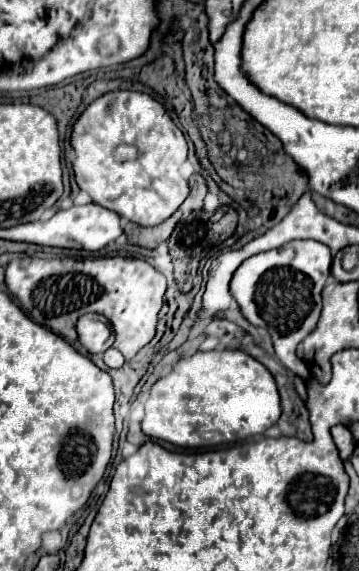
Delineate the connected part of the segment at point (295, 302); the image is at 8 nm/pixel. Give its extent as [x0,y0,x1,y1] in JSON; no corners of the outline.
[231,240,331,380]

